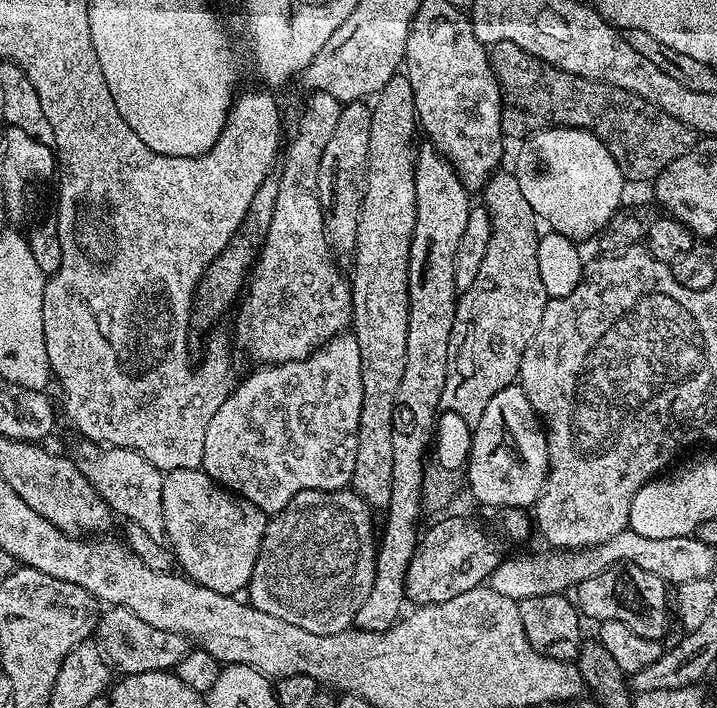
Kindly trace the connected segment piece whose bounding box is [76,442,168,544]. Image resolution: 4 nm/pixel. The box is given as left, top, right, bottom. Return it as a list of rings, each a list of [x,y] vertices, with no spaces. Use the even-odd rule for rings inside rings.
[[[84,442],[81,445],[80,456],[78,455],[76,460],[78,470],[82,470],[82,474],[90,482],[90,486],[94,486],[94,490],[98,490],[98,494],[111,506],[113,513],[117,517],[125,516],[123,519],[129,524],[143,526],[146,534],[150,534],[150,538],[154,538],[154,542],[165,543],[168,539],[164,525],[164,511],[162,510],[162,486],[165,473],[155,468],[145,456],[129,448],[101,446],[95,442]]]

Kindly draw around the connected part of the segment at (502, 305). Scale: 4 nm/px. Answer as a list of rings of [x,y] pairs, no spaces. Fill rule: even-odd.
[[[504,171],[495,172],[482,190],[482,204],[492,220],[492,233],[486,248],[486,258],[482,258],[482,266],[478,266],[478,278],[474,278],[474,286],[463,289],[456,302],[454,330],[450,334],[448,347],[448,373],[440,399],[443,411],[453,411],[471,426],[475,426],[482,414],[486,414],[486,406],[490,406],[490,398],[494,398],[498,390],[517,383],[522,354],[526,354],[526,346],[530,346],[534,334],[538,334],[538,326],[542,326],[542,310],[546,310],[549,301],[542,284],[541,271],[538,270],[541,233],[536,232],[536,211],[530,202],[526,202],[515,171]]]

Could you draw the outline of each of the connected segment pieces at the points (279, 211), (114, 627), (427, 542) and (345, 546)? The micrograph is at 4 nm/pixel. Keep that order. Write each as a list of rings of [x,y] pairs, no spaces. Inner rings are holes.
[[[313,91],[312,97],[304,104],[304,113],[300,116],[300,125],[296,128],[296,133],[292,136],[292,142],[287,143],[286,153],[282,158],[282,168],[279,171],[280,186],[278,190],[278,202],[274,202],[274,218],[270,218],[268,232],[263,238],[262,247],[259,249],[254,265],[254,275],[246,285],[246,295],[243,297],[240,314],[236,318],[236,336],[240,339],[240,344],[244,347],[244,352],[252,360],[257,360],[257,365],[265,364],[285,364],[291,360],[305,360],[311,352],[333,340],[338,335],[347,333],[352,323],[352,285],[349,277],[340,273],[338,265],[332,261],[334,249],[328,243],[328,236],[324,233],[324,209],[320,206],[320,195],[318,194],[318,166],[322,162],[322,150],[326,150],[326,142],[330,142],[330,134],[334,134],[334,126],[338,122],[342,104],[335,100],[330,93]]]
[[[112,606],[107,611],[101,615],[94,636],[100,651],[104,653],[104,659],[117,673],[133,676],[147,672],[167,672],[175,670],[178,662],[186,658],[190,650],[190,642],[186,637],[149,626],[147,622],[142,622],[142,618],[138,618],[138,614],[130,614],[130,610],[125,608]]]
[[[451,514],[445,515],[443,518],[445,520],[440,520],[437,524],[427,525],[426,531],[419,537],[416,553],[414,558],[410,562],[410,566],[406,570],[406,578],[404,579],[404,595],[413,605],[423,606],[425,604],[437,604],[438,602],[450,602],[450,598],[458,598],[458,594],[466,594],[466,590],[474,590],[475,588],[481,587],[489,579],[489,576],[492,575],[492,572],[496,567],[499,566],[502,561],[502,554],[500,554],[500,548],[475,524],[472,520],[467,520],[464,516],[450,516]]]
[[[302,490],[290,498],[281,512],[275,513],[266,526],[258,562],[252,563],[252,577],[246,589],[247,599],[262,614],[274,614],[290,626],[310,630],[310,634],[338,634],[353,627],[358,610],[370,598],[370,586],[376,577],[378,532],[372,529],[373,509],[351,490],[323,492]]]

